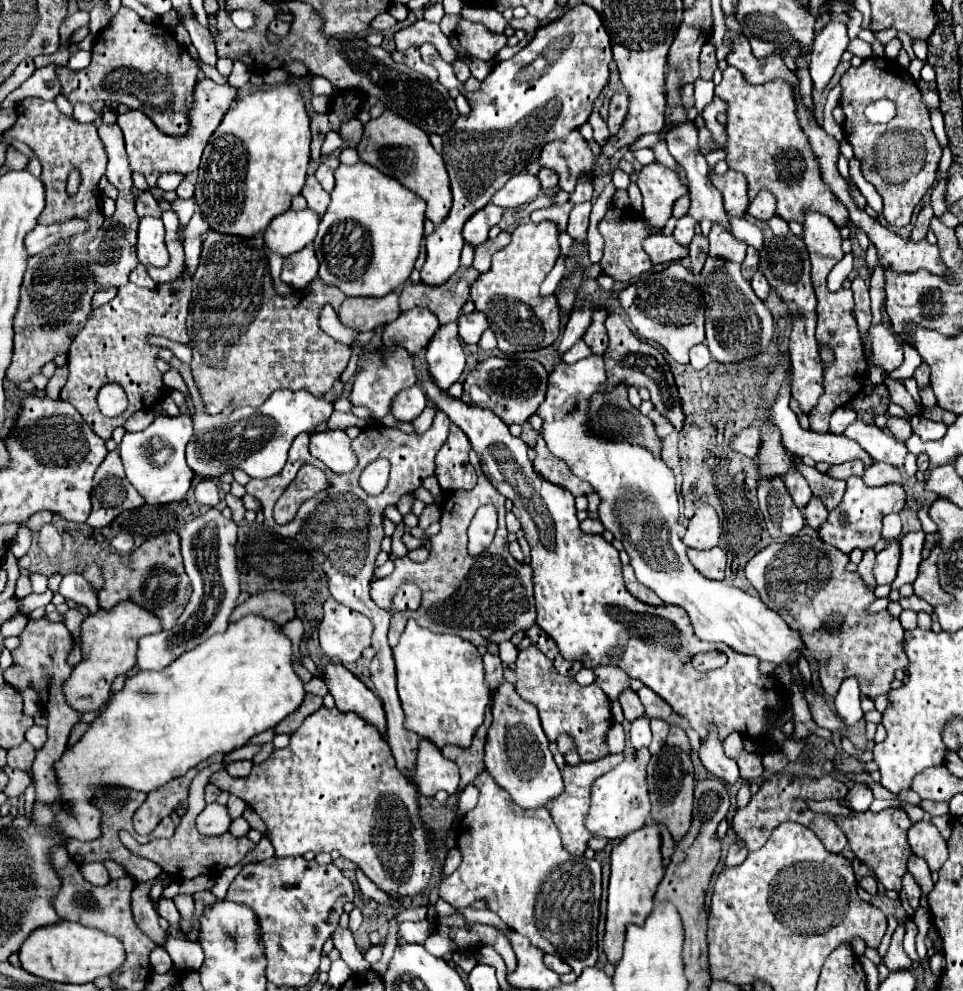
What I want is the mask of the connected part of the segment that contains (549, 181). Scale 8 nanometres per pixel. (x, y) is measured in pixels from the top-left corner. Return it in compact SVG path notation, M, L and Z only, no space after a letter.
M541 169L541 171L537 173L537 177L539 177L543 189L549 189L549 187L555 187L555 185L557 185L557 175L555 175L551 169Z

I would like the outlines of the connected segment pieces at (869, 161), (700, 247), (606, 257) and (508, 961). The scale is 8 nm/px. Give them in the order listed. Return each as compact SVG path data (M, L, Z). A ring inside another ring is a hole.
M869 57L859 67L849 67L839 85L839 105L845 111L845 137L853 145L855 157L861 161L865 179L883 197L883 217L893 227L905 227L911 221L915 205L933 187L941 159L941 147L933 135L929 111L921 103L917 83L897 61L887 57ZM877 99L889 99L897 105L897 115L889 123L877 125L865 119L865 107Z
M695 235L693 241L689 243L689 257L691 257L691 269L695 275L699 275L699 271L703 269L705 257L707 257L707 237L703 235Z
M611 205L605 213L605 217L599 221L599 233L605 239L601 271L605 275L613 277L615 281L629 281L631 277L639 277L641 273L651 271L653 263L651 263L649 255L643 251L643 241L647 237L651 237L653 233L661 233L661 231L663 231L661 227L649 225L649 221L645 221L643 217L635 217L629 209L619 209L619 207Z
M497 935L489 945L503 957L503 961L507 965L507 975L511 975L515 971L515 967L517 967L517 959L515 959L515 953L511 949L509 939L505 935Z

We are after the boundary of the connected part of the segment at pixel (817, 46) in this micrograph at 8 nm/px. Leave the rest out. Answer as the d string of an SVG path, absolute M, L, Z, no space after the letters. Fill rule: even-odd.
M831 21L821 33L815 35L809 73L817 89L825 89L825 85L831 81L841 61L841 55L847 51L847 45L849 45L847 27L845 23L839 23L839 21Z

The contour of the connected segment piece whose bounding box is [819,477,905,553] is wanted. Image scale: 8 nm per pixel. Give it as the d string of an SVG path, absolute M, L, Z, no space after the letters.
M849 477L843 501L829 513L825 525L819 529L819 537L843 553L851 553L853 549L869 549L881 539L881 521L889 513L901 511L905 505L905 491L901 485L885 485L885 487L867 487L861 477Z

